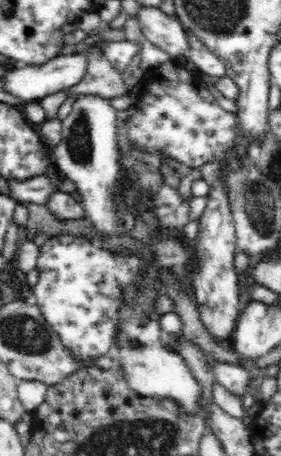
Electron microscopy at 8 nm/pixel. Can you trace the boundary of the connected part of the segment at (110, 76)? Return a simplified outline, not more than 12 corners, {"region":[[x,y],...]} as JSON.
{"region":[[98,44],[69,95],[114,99],[129,93],[122,74]]}

